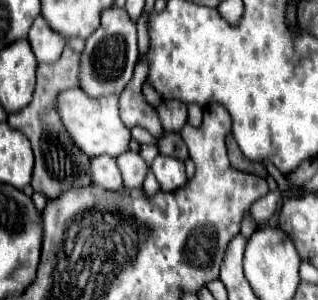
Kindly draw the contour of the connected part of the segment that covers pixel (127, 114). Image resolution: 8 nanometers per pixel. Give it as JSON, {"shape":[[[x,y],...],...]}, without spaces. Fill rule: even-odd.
{"shape":[[[139,61],[134,69],[134,74],[130,84],[124,88],[118,100],[118,110],[120,110],[120,120],[132,128],[132,126],[142,126],[146,128],[152,136],[162,132],[162,124],[158,120],[156,108],[148,104],[142,96],[142,82],[148,75],[148,64]]]}

